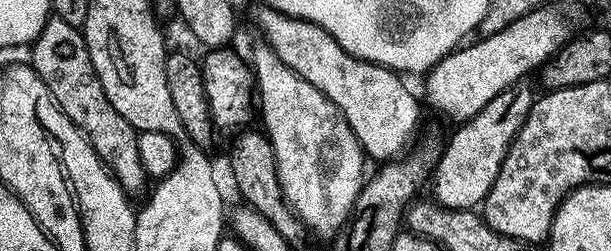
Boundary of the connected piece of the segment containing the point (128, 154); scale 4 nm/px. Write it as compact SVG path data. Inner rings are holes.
M49 19L44 22L36 40L31 42L31 49L32 70L40 76L42 83L46 83L57 107L79 127L125 193L135 195L144 184L149 184L148 172L142 167L142 155L138 155L137 130L132 130L131 123L116 110L119 108L108 101L102 83L95 75L83 32L65 21Z

